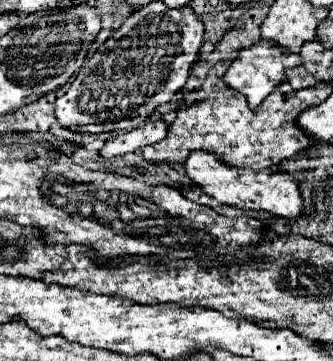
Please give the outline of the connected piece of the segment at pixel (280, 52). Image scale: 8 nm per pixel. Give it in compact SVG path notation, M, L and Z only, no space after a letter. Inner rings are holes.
M262 39L256 45L238 51L238 59L232 61L230 69L224 75L224 83L230 89L242 93L248 99L250 109L256 109L276 89L276 85L280 85L286 79L284 69L296 67L300 63L302 59L296 53L288 53L288 49L280 49L280 45L272 45L272 41Z

